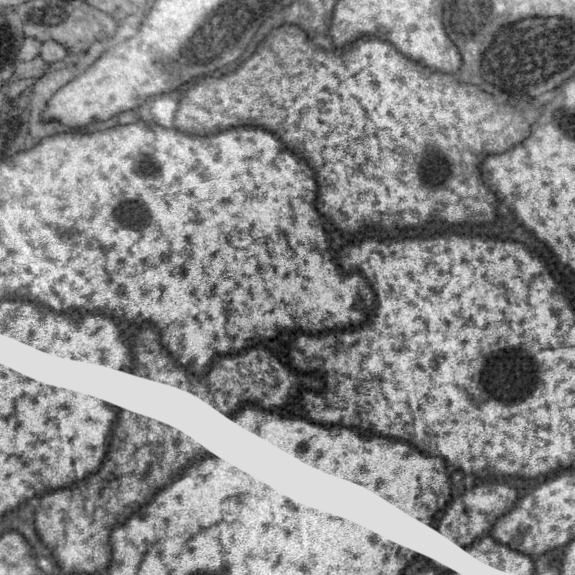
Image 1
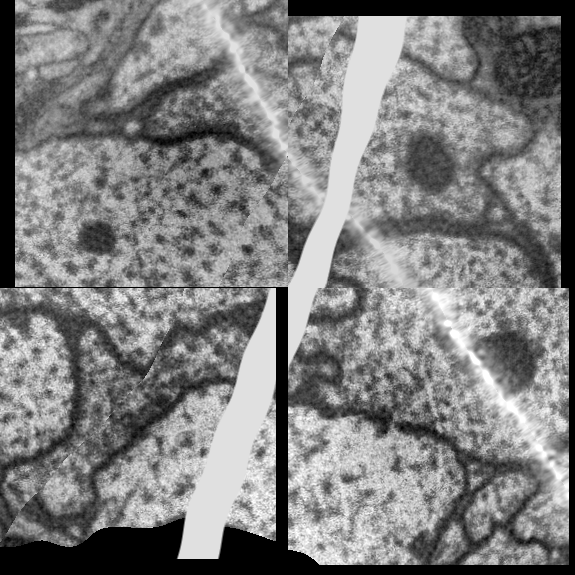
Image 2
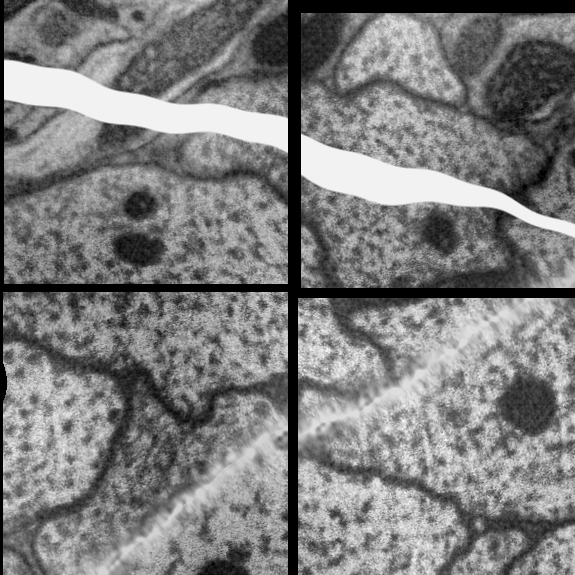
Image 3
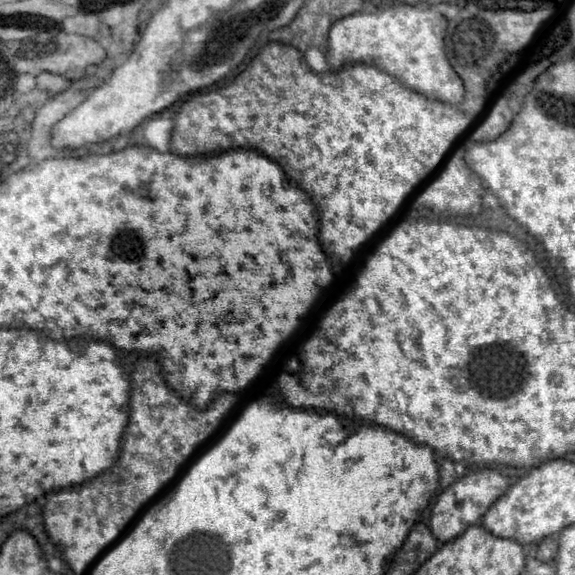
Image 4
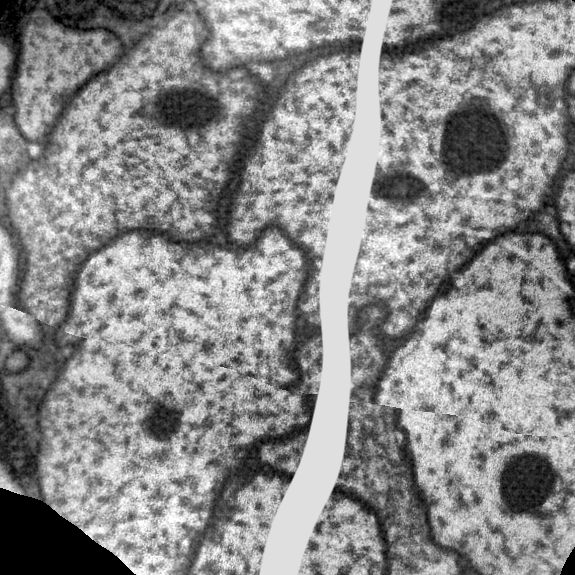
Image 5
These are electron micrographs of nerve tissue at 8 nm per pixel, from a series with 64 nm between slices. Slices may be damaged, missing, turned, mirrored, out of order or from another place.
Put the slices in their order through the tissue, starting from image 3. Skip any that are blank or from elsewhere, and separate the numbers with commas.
3, 1, 4, 2, 5

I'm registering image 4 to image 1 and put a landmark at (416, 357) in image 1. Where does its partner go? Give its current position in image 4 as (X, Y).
(399, 342)

